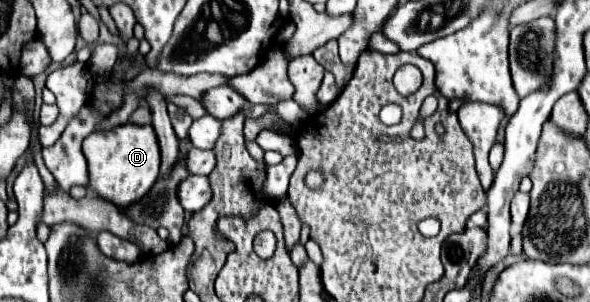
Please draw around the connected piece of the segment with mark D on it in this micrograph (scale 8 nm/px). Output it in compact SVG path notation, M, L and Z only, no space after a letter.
M125 123L105 133L91 133L83 141L83 153L89 165L89 189L113 205L131 205L159 175L159 141L151 125Z

